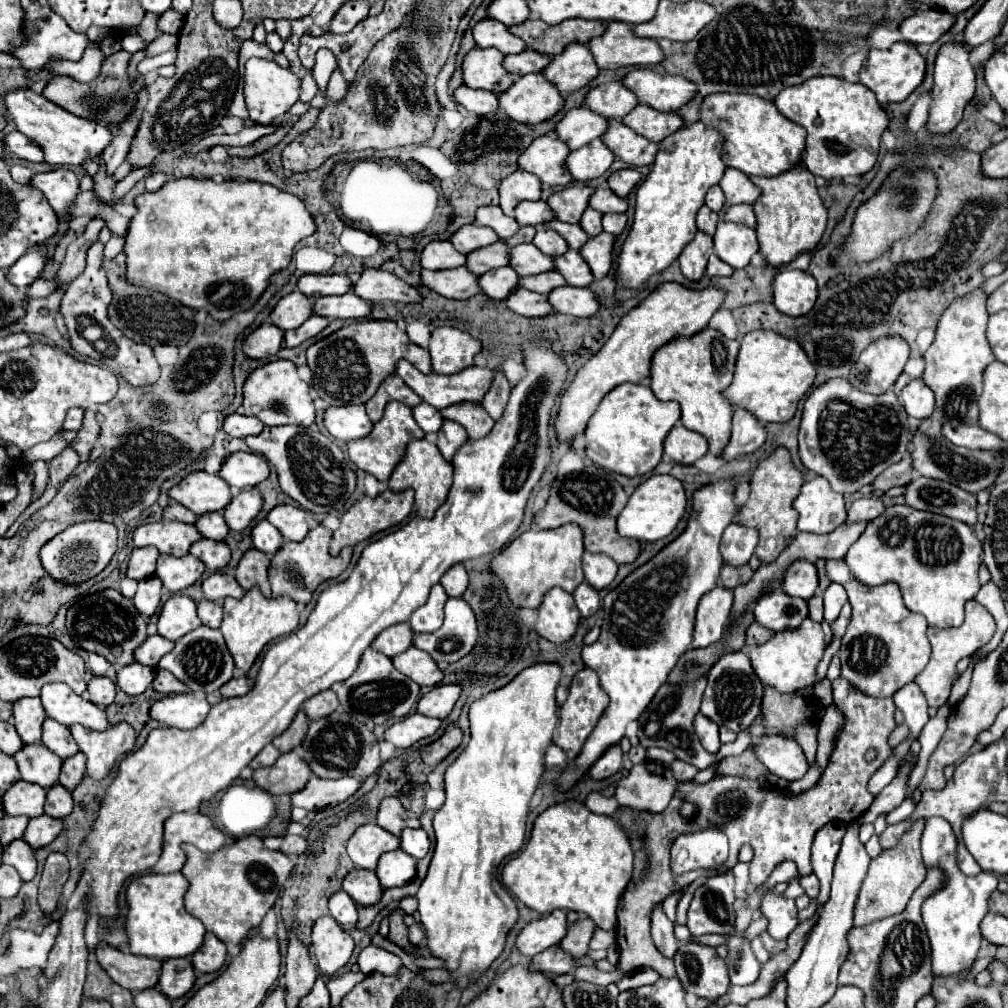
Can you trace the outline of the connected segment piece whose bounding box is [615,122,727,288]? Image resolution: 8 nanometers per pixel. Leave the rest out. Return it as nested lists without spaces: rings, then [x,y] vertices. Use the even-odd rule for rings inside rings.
[[[695,122],[691,126],[683,126],[677,132],[673,132],[671,136],[667,136],[661,144],[659,144],[659,152],[655,162],[651,164],[651,172],[649,176],[639,184],[637,188],[637,198],[635,198],[635,220],[633,226],[627,234],[627,240],[623,242],[619,254],[617,254],[617,270],[615,270],[615,282],[623,288],[639,288],[641,284],[645,284],[647,278],[651,278],[653,274],[663,272],[665,268],[669,268],[681,254],[681,250],[685,248],[685,244],[689,240],[693,240],[697,226],[695,226],[695,214],[697,210],[703,206],[705,194],[711,186],[715,186],[723,172],[725,172],[725,164],[721,160],[721,134],[713,128],[705,128],[701,122]]]

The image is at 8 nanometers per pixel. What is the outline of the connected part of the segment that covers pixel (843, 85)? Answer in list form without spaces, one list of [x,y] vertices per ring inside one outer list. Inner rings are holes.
[[[815,76],[803,84],[783,88],[773,100],[777,110],[807,130],[801,162],[825,180],[861,176],[877,162],[881,134],[889,120],[875,96],[863,84],[851,84],[837,76]]]

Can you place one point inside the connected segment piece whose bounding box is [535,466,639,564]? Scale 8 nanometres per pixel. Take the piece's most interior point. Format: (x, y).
(592, 498)

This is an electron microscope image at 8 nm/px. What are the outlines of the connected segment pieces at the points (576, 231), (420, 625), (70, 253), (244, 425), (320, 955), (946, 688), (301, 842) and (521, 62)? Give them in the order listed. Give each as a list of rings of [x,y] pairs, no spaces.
[[[549,220],[549,222],[545,222],[543,226],[559,232],[561,238],[569,244],[571,250],[579,250],[579,246],[585,244],[585,238],[589,238],[579,224],[565,224],[565,222],[561,222],[561,220]]]
[[[435,584],[431,588],[431,594],[429,594],[429,600],[425,602],[425,606],[417,608],[409,618],[413,632],[433,632],[433,630],[441,628],[445,600],[447,600],[447,594],[445,594],[443,586]]]
[[[93,218],[89,220],[85,232],[67,246],[67,254],[65,254],[65,260],[61,262],[57,274],[55,274],[55,282],[57,282],[57,290],[67,286],[73,278],[77,278],[83,270],[85,270],[85,254],[87,254],[87,248],[89,244],[93,244],[99,236],[99,230],[105,226],[103,220],[99,218]]]
[[[229,414],[223,422],[223,430],[233,438],[245,438],[249,434],[257,434],[263,430],[261,420],[245,416],[245,414]]]
[[[323,916],[313,924],[313,952],[321,974],[337,974],[353,954],[353,938],[331,918]]]
[[[969,600],[965,604],[965,622],[961,626],[945,628],[945,630],[939,630],[939,628],[929,628],[927,630],[927,638],[931,642],[933,654],[931,654],[929,664],[923,668],[923,672],[917,674],[915,682],[921,686],[921,690],[925,692],[931,706],[939,708],[947,702],[947,698],[951,694],[951,688],[953,688],[953,682],[957,678],[957,662],[965,656],[971,656],[977,648],[987,644],[993,638],[995,628],[997,628],[997,624],[995,624],[995,618],[989,614],[989,610],[983,604],[979,604],[975,600]]]
[[[285,834],[283,836],[283,844],[281,844],[281,852],[287,854],[287,856],[297,856],[301,852],[305,852],[307,848],[307,842],[303,836],[291,836],[291,834]]]
[[[525,50],[521,54],[509,54],[503,60],[503,68],[515,76],[541,72],[541,68],[545,68],[545,64],[549,64],[549,56],[535,52],[535,50]]]

